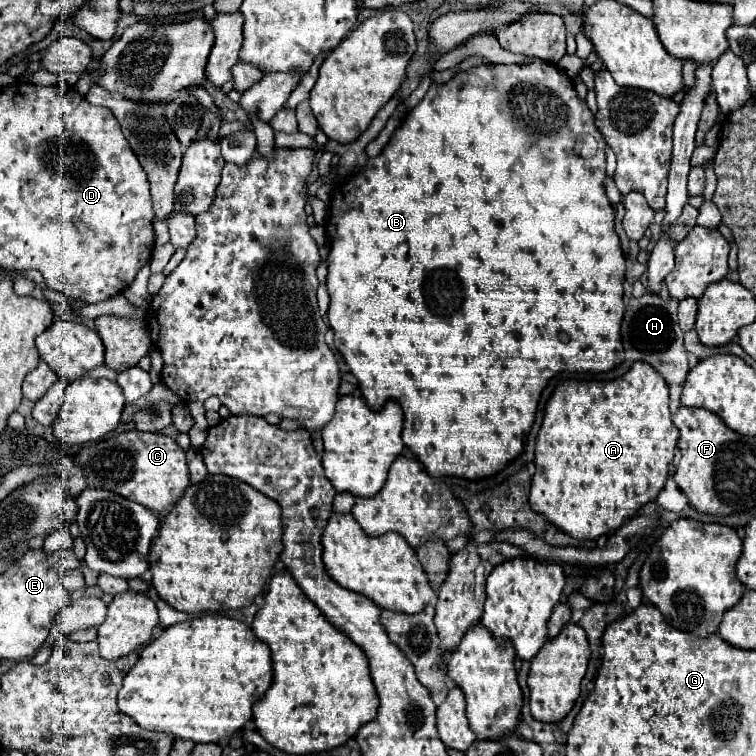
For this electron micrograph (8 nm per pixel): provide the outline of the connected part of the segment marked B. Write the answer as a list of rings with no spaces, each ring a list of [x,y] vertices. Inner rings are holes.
[[[528,58],[524,64],[514,64],[514,66],[500,66],[500,64],[490,64],[490,66],[472,66],[468,70],[456,72],[446,84],[430,84],[428,94],[420,100],[416,108],[408,112],[404,122],[394,130],[392,140],[386,144],[386,148],[380,152],[380,156],[370,158],[366,166],[362,168],[360,174],[354,178],[346,180],[340,184],[330,198],[330,216],[324,224],[326,236],[330,238],[330,254],[328,254],[328,276],[326,276],[326,286],[330,294],[330,308],[328,308],[328,318],[330,318],[330,328],[334,332],[334,346],[346,360],[350,372],[356,376],[362,398],[366,404],[374,410],[380,410],[380,406],[388,400],[396,400],[402,410],[404,410],[404,444],[412,450],[412,454],[424,464],[426,472],[430,476],[462,476],[468,480],[474,478],[484,478],[500,472],[510,460],[514,460],[522,448],[524,440],[530,432],[530,426],[534,422],[536,406],[540,400],[540,394],[546,386],[546,382],[558,374],[558,372],[606,372],[614,366],[618,366],[624,360],[624,350],[622,350],[622,340],[620,340],[620,322],[624,316],[624,300],[622,300],[622,284],[624,284],[624,272],[626,272],[626,258],[622,254],[620,238],[614,232],[614,210],[610,200],[606,198],[606,140],[602,138],[600,130],[594,124],[594,114],[590,112],[588,104],[578,98],[576,88],[572,86],[572,80],[554,64],[542,62],[540,58]]]

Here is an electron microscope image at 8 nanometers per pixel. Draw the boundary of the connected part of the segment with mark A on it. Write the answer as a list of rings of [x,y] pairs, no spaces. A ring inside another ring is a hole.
[[[636,362],[632,364],[632,368],[616,380],[610,381],[562,381],[556,386],[552,398],[548,400],[546,408],[544,408],[544,420],[542,420],[542,428],[538,432],[536,438],[536,474],[532,478],[532,490],[530,490],[530,504],[536,512],[546,514],[546,518],[556,524],[560,530],[564,530],[566,534],[570,534],[572,538],[578,540],[594,540],[602,534],[612,534],[618,526],[622,526],[628,518],[632,518],[640,506],[652,502],[658,492],[664,488],[664,482],[668,478],[670,472],[670,462],[674,458],[674,448],[678,442],[678,428],[674,426],[672,418],[670,418],[670,410],[668,410],[668,390],[666,390],[666,380],[652,368],[646,366],[646,362]]]

